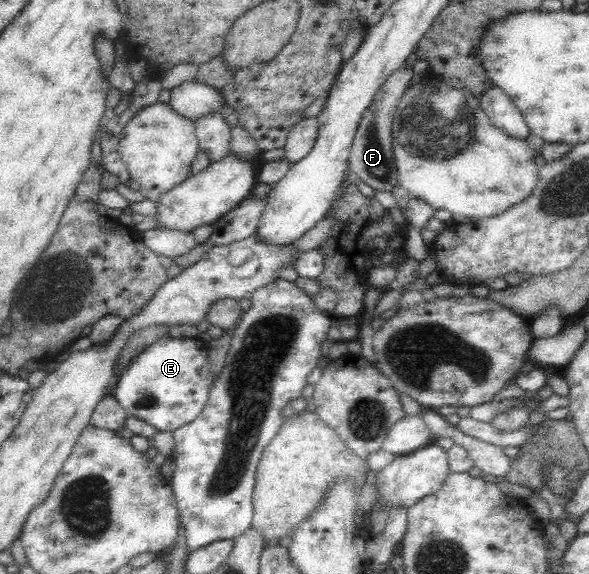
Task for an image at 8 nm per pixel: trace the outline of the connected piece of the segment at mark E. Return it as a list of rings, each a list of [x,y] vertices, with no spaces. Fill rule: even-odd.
[[[163,336],[130,363],[112,394],[128,416],[144,421],[158,432],[177,431],[204,412],[214,384],[208,359],[205,342]]]

